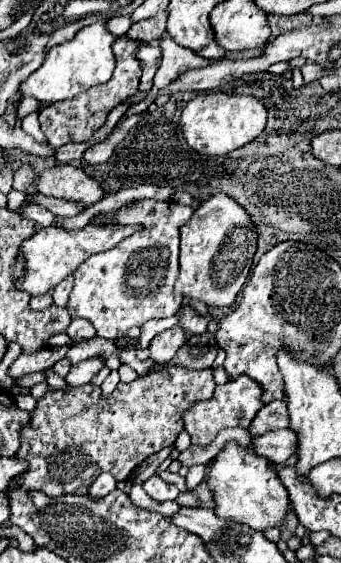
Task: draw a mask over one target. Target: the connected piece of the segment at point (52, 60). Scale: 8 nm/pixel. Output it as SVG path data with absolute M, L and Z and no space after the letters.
M94 22L90 26L84 26L72 40L58 44L48 52L44 64L20 84L20 92L24 96L34 96L40 102L58 102L74 98L96 84L104 84L114 70L114 40L116 36L106 28L106 22Z

